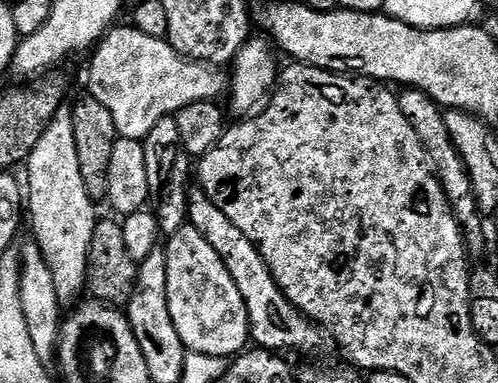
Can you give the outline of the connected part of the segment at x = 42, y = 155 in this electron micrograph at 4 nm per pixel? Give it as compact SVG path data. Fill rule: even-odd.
M63 106L55 118L51 118L47 130L43 130L43 138L39 138L35 150L31 150L28 168L27 216L33 219L35 242L41 247L51 278L55 278L55 294L61 305L69 306L80 301L86 291L91 238L99 219L98 205L87 194L83 174L79 171L72 107Z

